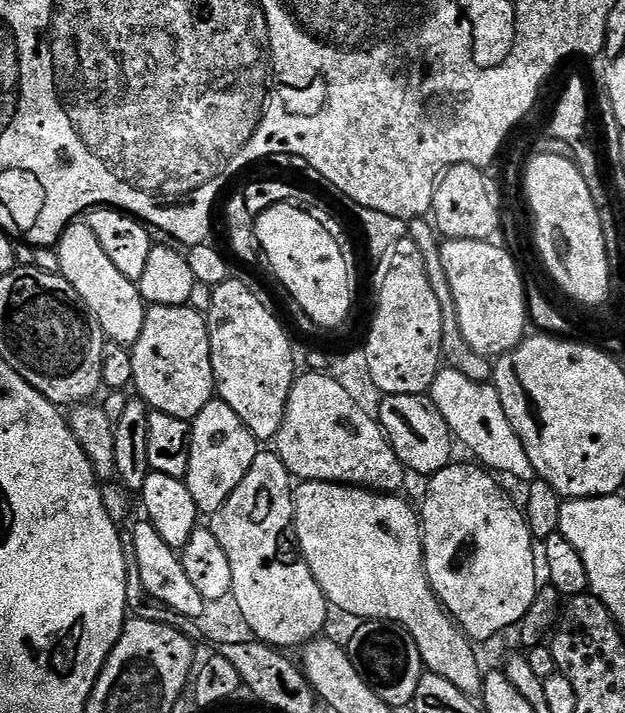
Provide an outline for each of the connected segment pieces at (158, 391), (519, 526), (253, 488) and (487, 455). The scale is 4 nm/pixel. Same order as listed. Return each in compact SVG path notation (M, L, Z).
M188 304L151 305L144 314L142 334L130 352L132 380L149 409L191 422L216 396L208 321L205 313L195 312Z
M453 462L440 472L435 472L427 481L424 512L422 508L422 531L428 585L465 636L473 642L479 642L492 640L507 628L515 629L526 610L530 610L530 602L534 602L538 587L538 552L532 549L534 537L528 529L528 519L524 517L521 505L517 501L515 504L500 489L496 481L499 479L491 471L472 464Z
M257 451L250 470L246 470L246 478L238 482L228 501L211 513L210 520L214 538L222 542L222 550L230 558L230 575L234 578L232 595L238 600L253 637L279 650L299 649L317 639L328 620L330 605L294 539L294 477L275 451Z
M444 366L432 383L430 398L446 418L448 429L452 431L453 437L459 443L461 440L477 456L475 459L485 469L496 474L505 472L516 480L524 480L523 482L533 479L532 463L526 458L526 450L518 434L510 426L502 410L498 390L491 383L479 384L466 378L466 374L458 374L458 370Z

